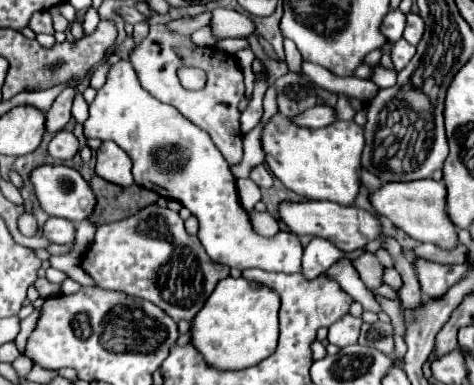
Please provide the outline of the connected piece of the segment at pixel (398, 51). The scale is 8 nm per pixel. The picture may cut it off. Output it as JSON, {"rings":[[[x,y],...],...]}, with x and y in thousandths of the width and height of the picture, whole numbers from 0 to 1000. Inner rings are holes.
{"rings":[[[844,99],[844,104],[827,119],[827,135],[823,135],[827,161],[831,161],[831,177],[844,187],[844,182],[869,156],[873,140],[878,140],[878,119],[869,119],[869,114],[861,114],[852,99]]]}

